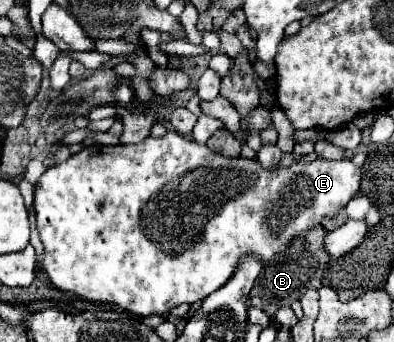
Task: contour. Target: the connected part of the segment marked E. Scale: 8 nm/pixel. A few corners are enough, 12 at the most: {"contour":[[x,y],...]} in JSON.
{"contour":[[89,145],[35,185],[37,267],[169,315],[359,193],[351,161]]}

